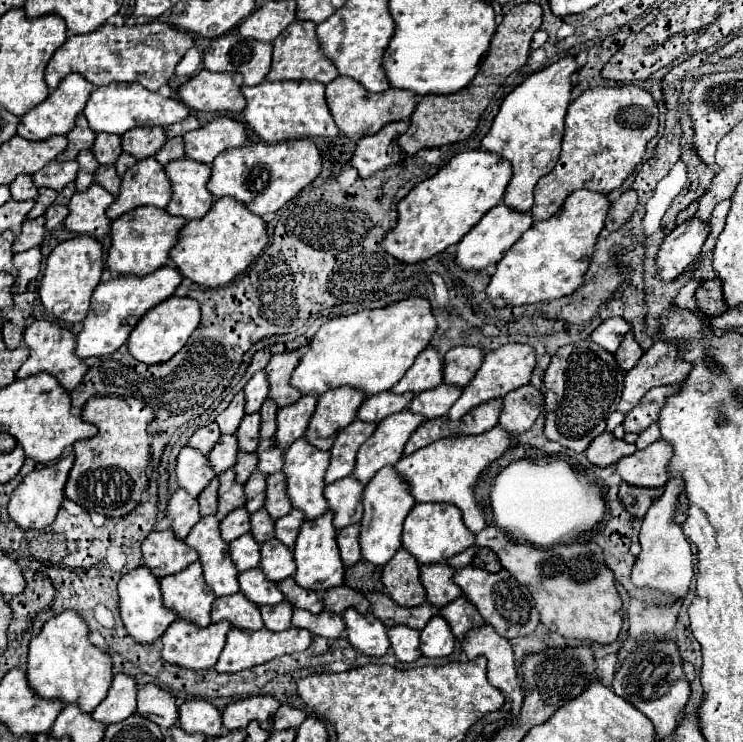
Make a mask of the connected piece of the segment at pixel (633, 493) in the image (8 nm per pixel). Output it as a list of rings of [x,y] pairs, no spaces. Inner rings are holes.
[[[621,483],[621,487],[619,487],[619,499],[621,499],[625,511],[639,519],[647,513],[651,503],[661,497],[661,493],[663,493],[661,487],[645,489],[645,487],[633,487],[627,483]]]

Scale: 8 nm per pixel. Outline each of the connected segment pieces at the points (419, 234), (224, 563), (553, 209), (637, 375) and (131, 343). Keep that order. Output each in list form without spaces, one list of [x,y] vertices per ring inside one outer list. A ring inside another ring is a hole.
[[[475,149],[475,151],[465,151],[455,155],[435,177],[429,177],[425,181],[421,181],[419,185],[415,185],[397,205],[397,225],[383,237],[383,249],[393,255],[395,259],[403,261],[403,263],[417,263],[423,259],[429,259],[441,251],[445,251],[449,245],[455,245],[461,241],[461,237],[473,229],[473,225],[477,225],[477,221],[495,205],[499,205],[503,191],[507,187],[511,179],[511,165],[509,161]]]
[[[215,515],[201,517],[199,523],[189,531],[185,543],[199,553],[205,583],[211,587],[215,597],[227,597],[239,591],[239,573],[231,563],[227,543],[219,535],[219,521]]]
[[[593,87],[583,91],[567,109],[563,147],[553,171],[543,175],[535,185],[533,221],[555,215],[563,199],[577,189],[591,189],[605,195],[617,189],[643,159],[645,147],[655,137],[657,127],[657,105],[651,93],[641,87]]]
[[[655,341],[653,347],[643,353],[639,363],[627,371],[623,397],[617,405],[617,411],[629,413],[651,387],[681,383],[689,371],[691,365],[677,359],[675,345]]]
[[[169,297],[165,301],[161,301],[159,305],[155,305],[153,309],[149,309],[149,313],[145,313],[145,317],[139,319],[139,323],[131,329],[129,339],[127,339],[127,347],[129,353],[143,363],[155,365],[155,363],[163,363],[167,359],[171,359],[189,339],[189,335],[197,329],[201,319],[199,313],[199,303],[191,297]]]

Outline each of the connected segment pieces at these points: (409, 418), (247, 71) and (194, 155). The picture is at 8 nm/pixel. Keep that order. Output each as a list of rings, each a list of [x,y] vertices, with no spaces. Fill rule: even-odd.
[[[407,409],[385,417],[377,425],[375,433],[359,447],[351,475],[365,485],[381,467],[395,465],[403,457],[403,445],[421,423],[423,417]]]
[[[225,33],[211,41],[203,51],[203,65],[209,71],[237,71],[243,75],[245,85],[259,85],[271,69],[271,43],[259,43],[255,39],[245,39],[239,33]]]
[[[219,117],[183,135],[185,157],[209,165],[221,151],[231,147],[241,147],[245,139],[247,133],[243,123],[229,117]]]

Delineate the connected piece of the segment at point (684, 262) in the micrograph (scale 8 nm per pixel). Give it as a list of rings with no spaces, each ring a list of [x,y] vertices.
[[[685,221],[675,227],[659,245],[655,267],[661,281],[673,281],[681,275],[689,263],[699,257],[699,251],[709,235],[711,227],[703,221]]]

